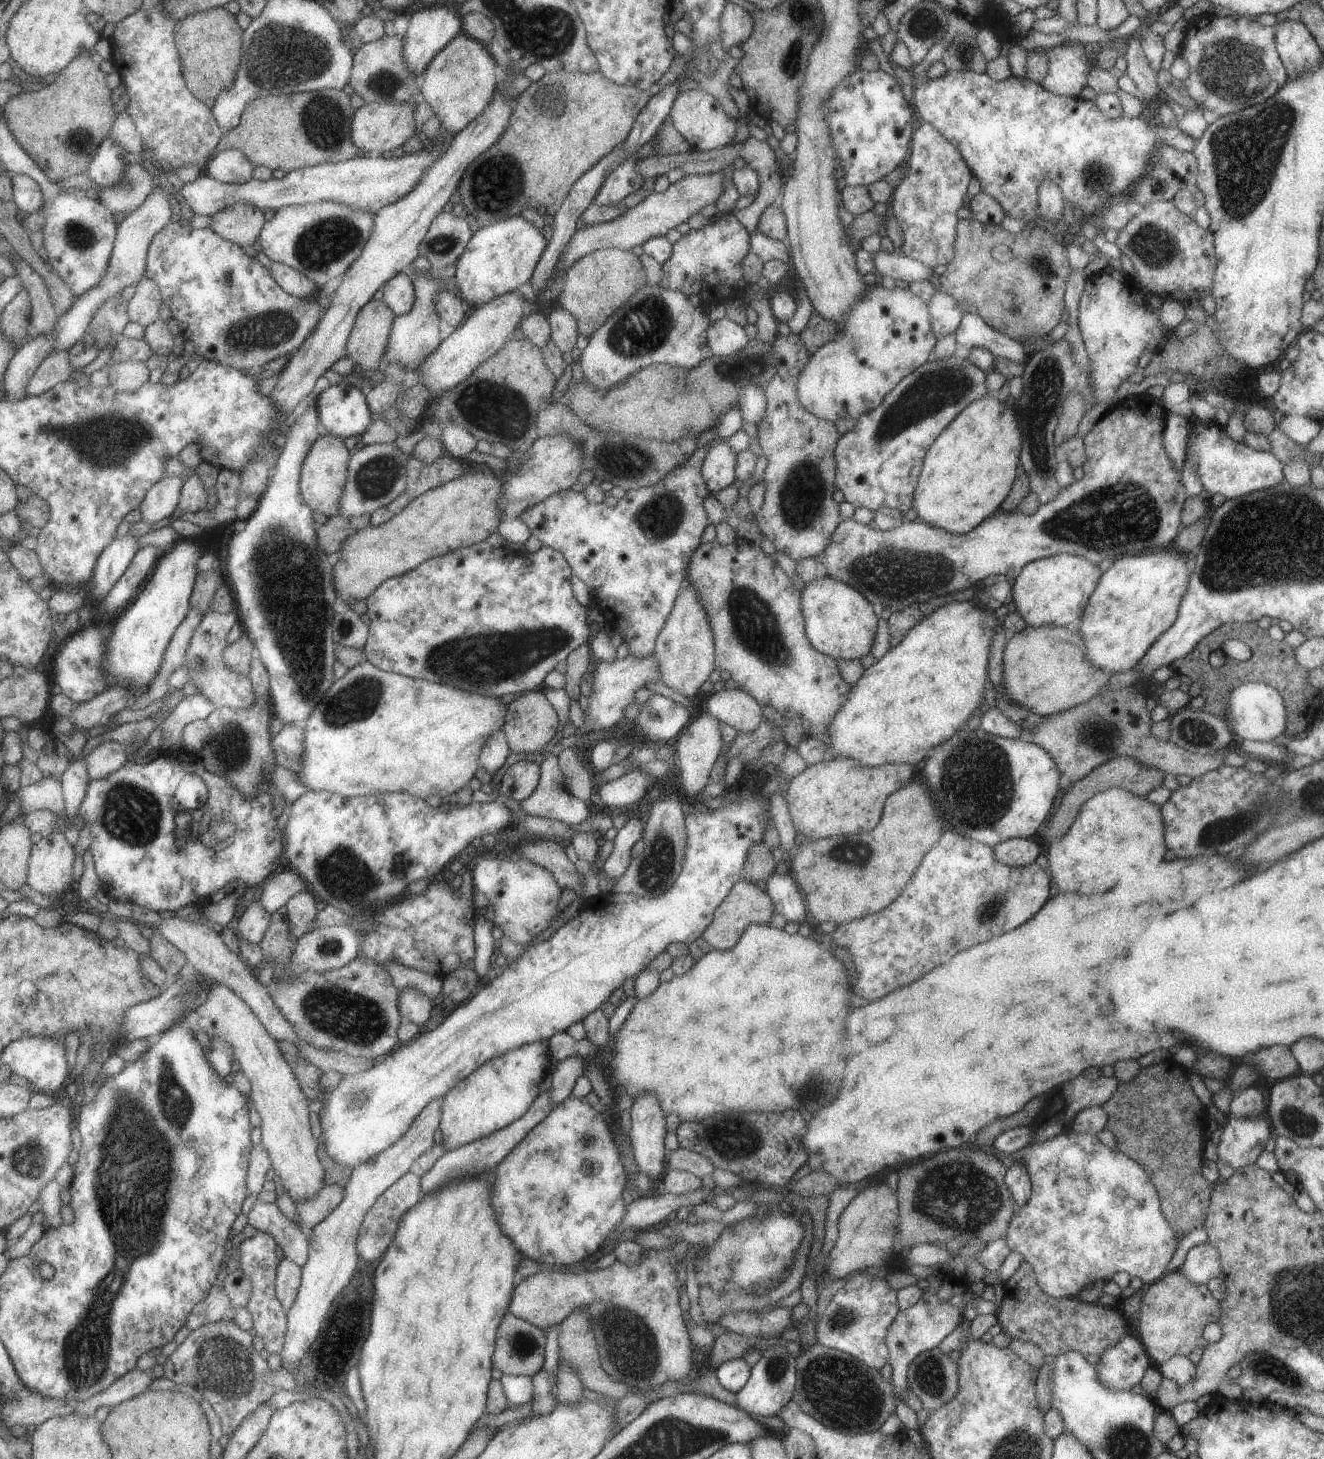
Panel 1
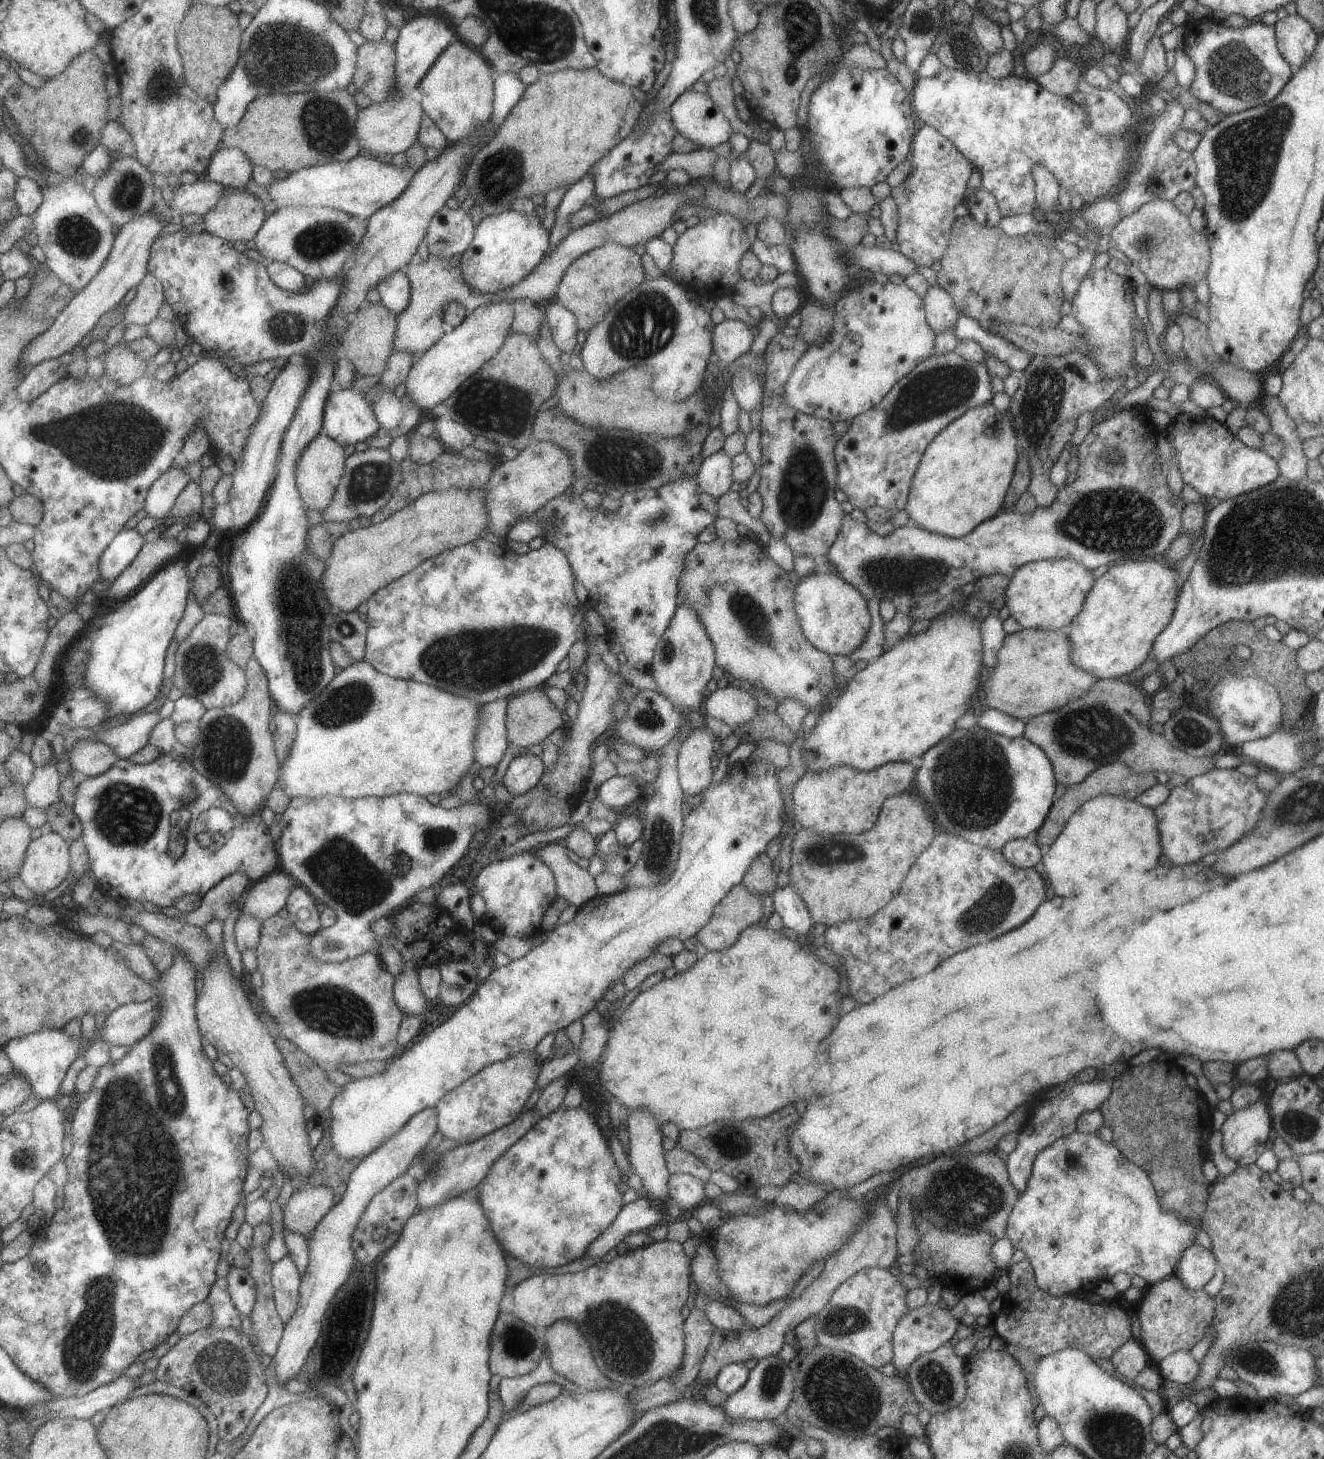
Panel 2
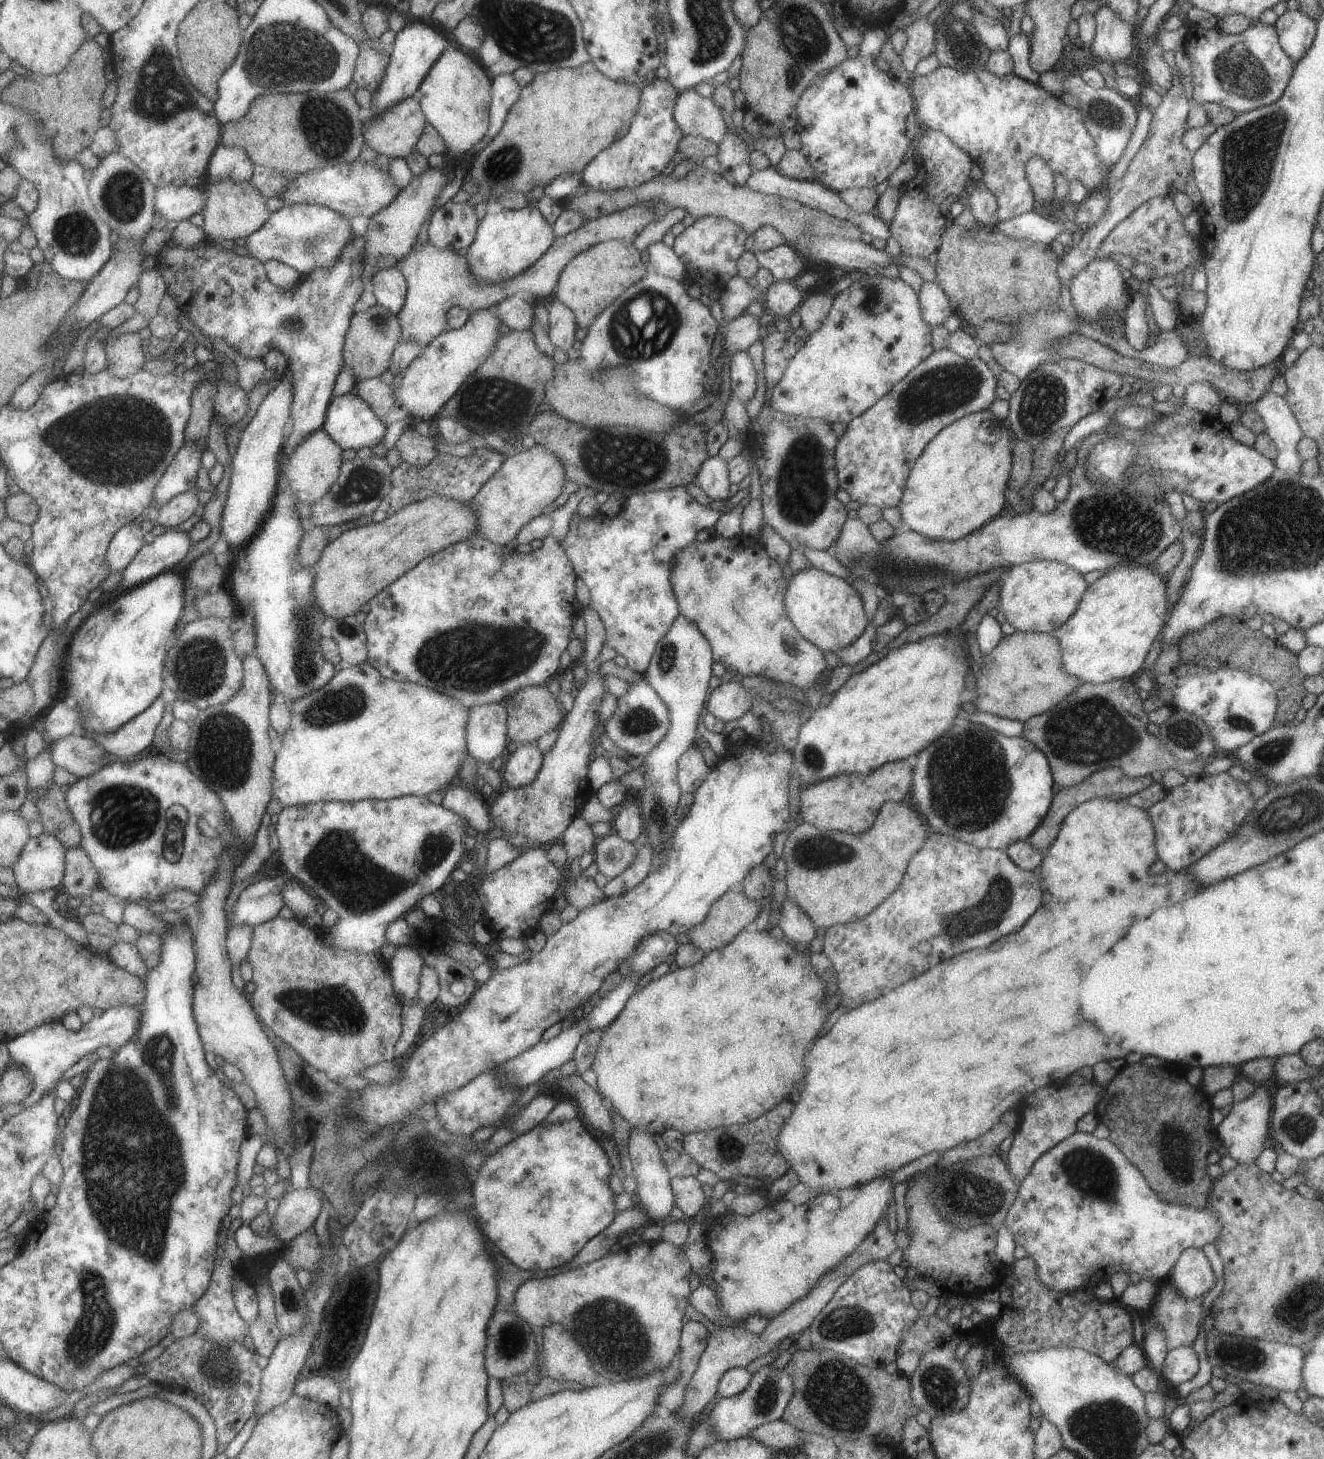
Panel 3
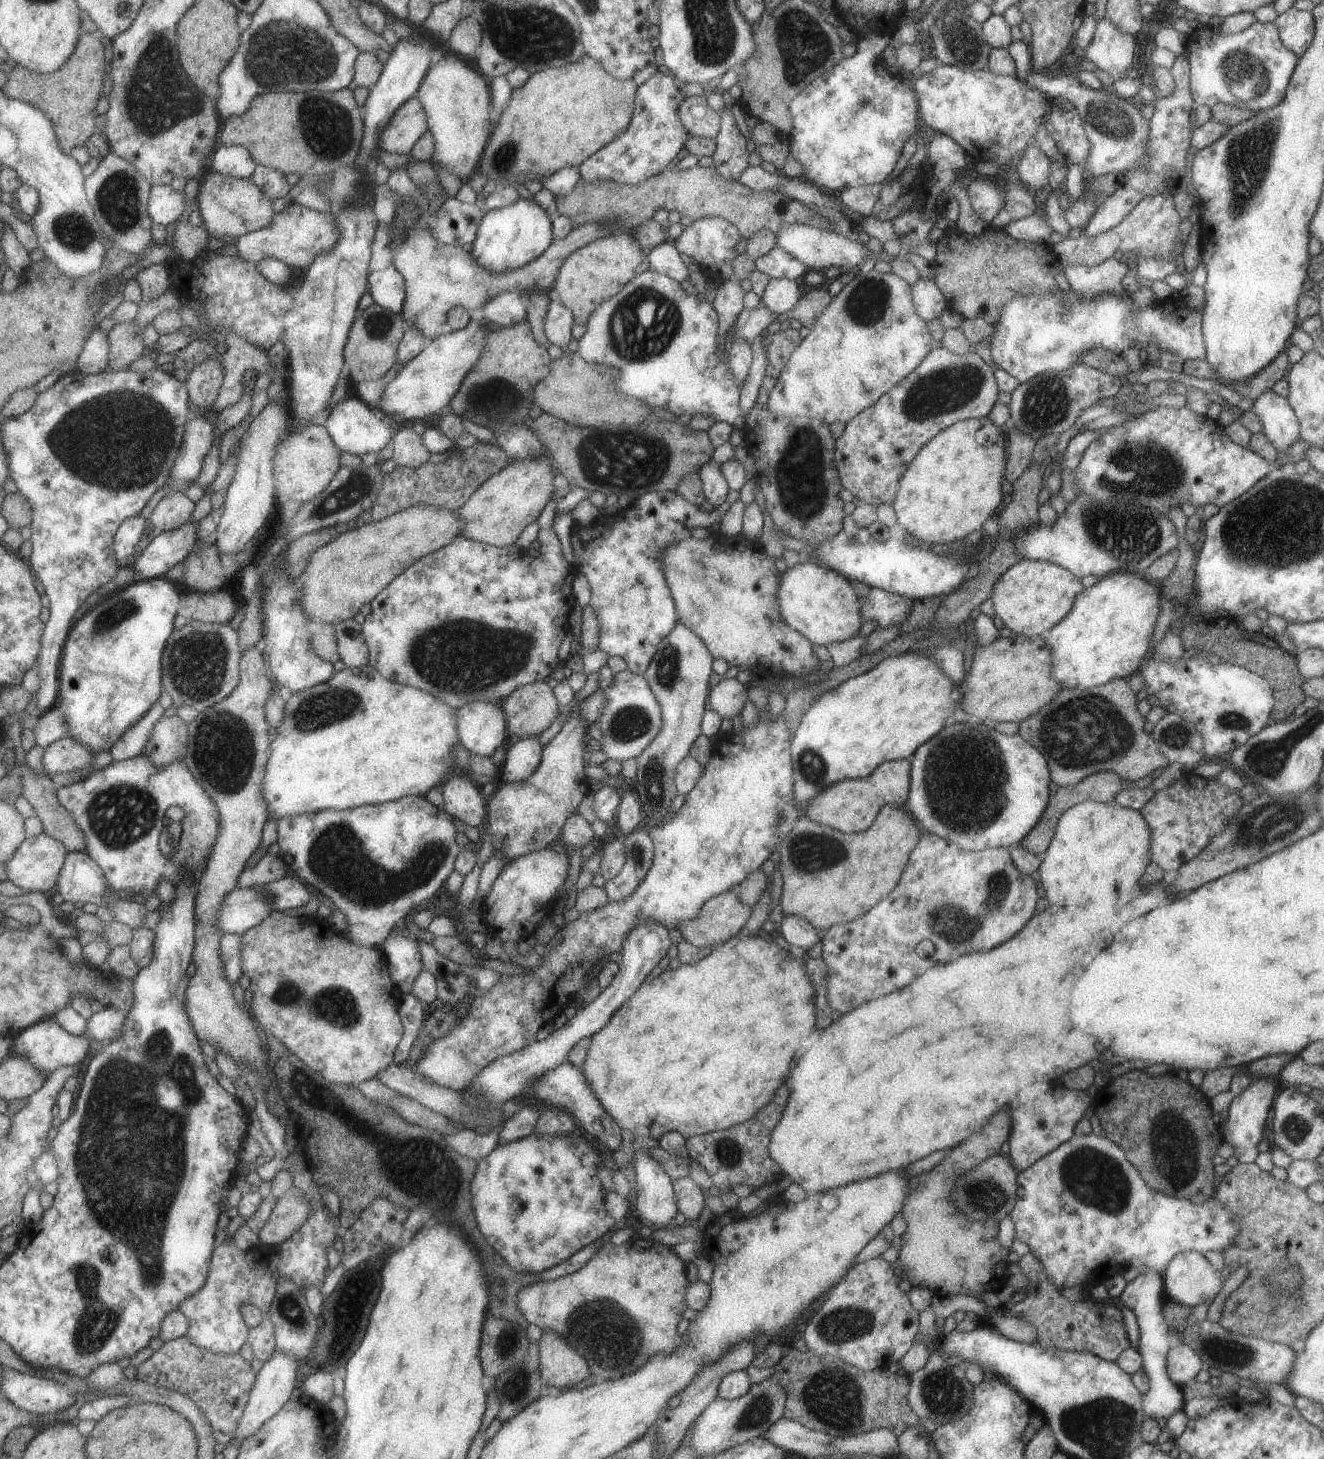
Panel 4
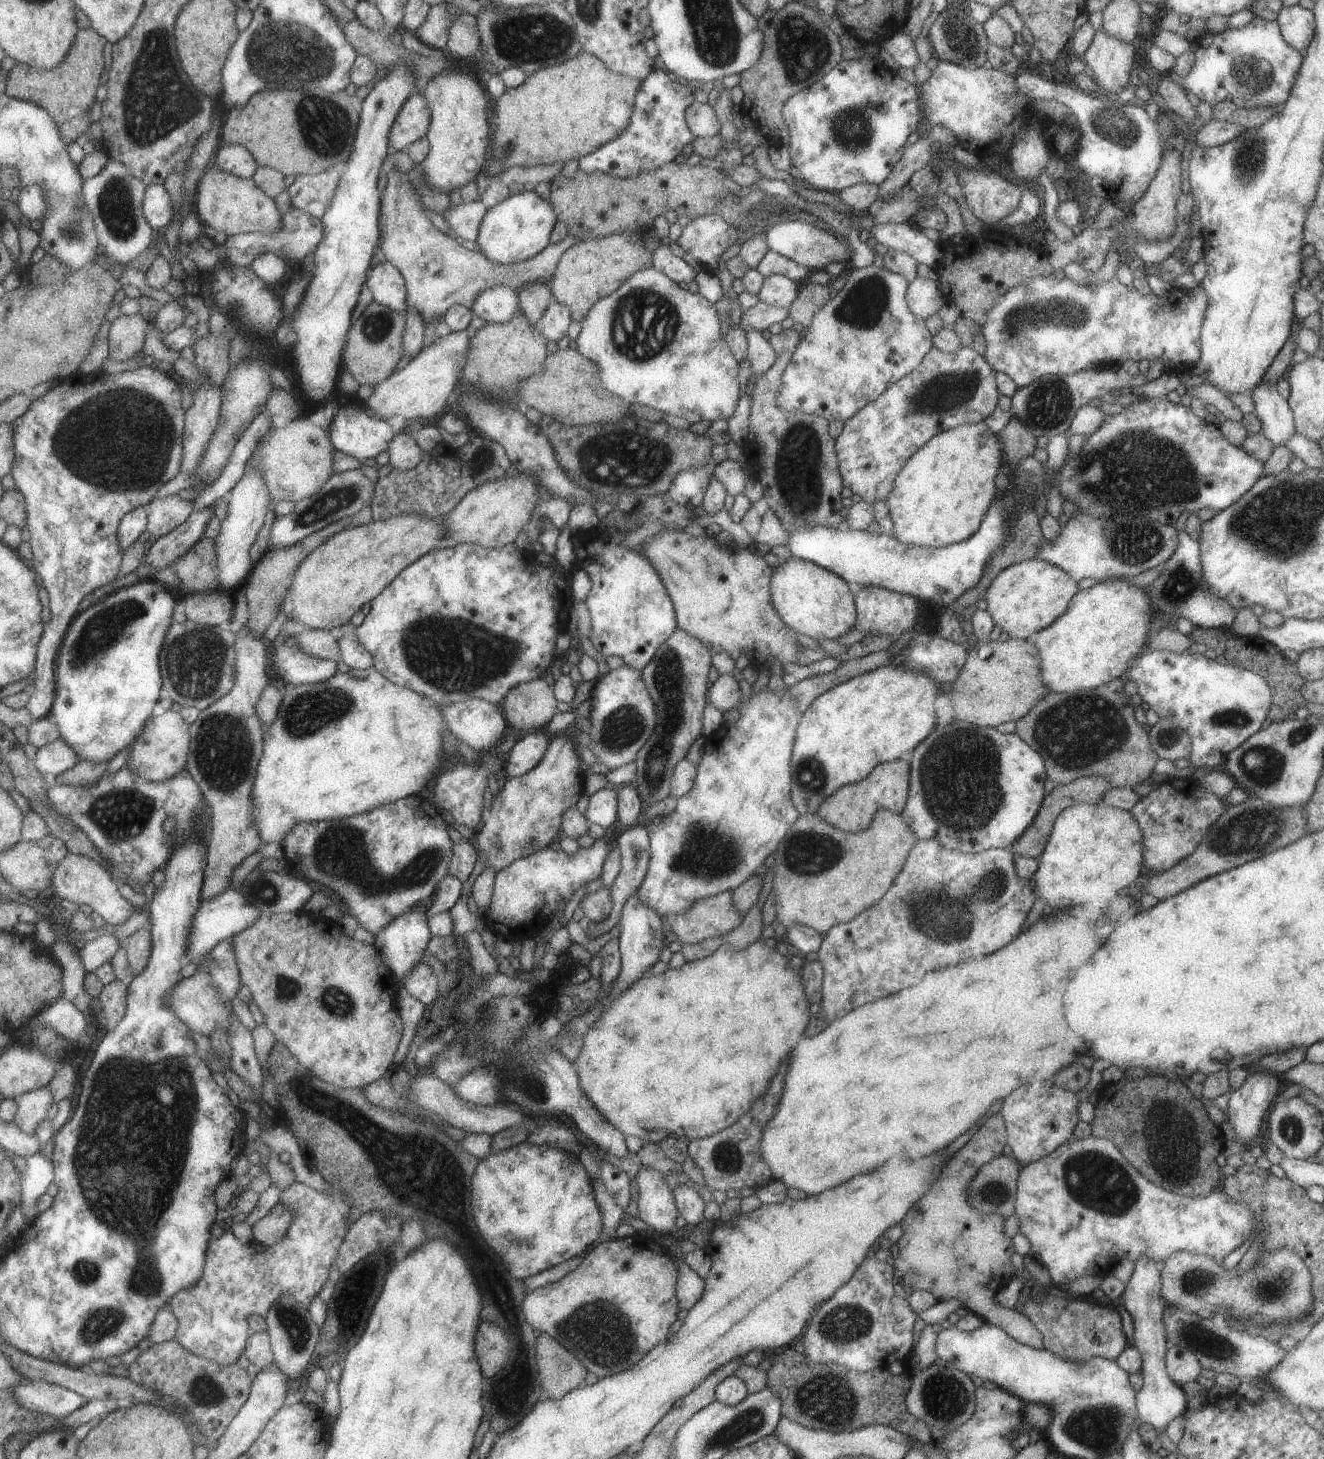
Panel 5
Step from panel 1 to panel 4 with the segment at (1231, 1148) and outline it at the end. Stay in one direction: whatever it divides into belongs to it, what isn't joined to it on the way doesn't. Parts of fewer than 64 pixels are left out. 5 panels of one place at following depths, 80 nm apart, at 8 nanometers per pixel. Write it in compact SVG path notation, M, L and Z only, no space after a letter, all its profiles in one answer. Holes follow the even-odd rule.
M1253 1078L1250 1085L1241 1091L1228 1107L1227 1119L1223 1124L1219 1125L1219 1130L1225 1142L1233 1146L1233 1155L1239 1163L1253 1163L1259 1154L1257 1144L1264 1138L1263 1128L1265 1128L1265 1120L1269 1114L1269 1107L1273 1104L1273 1096L1277 1081L1274 1078Z

